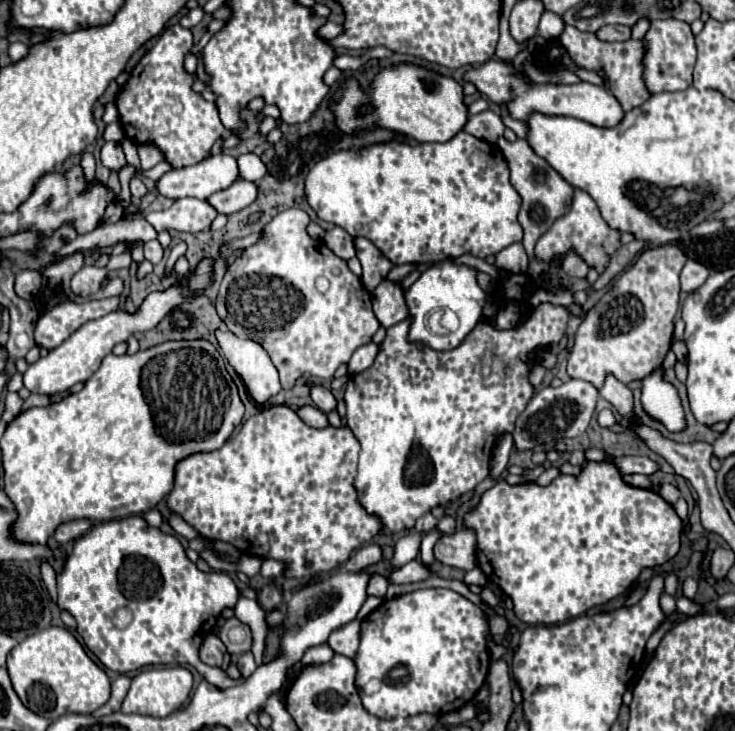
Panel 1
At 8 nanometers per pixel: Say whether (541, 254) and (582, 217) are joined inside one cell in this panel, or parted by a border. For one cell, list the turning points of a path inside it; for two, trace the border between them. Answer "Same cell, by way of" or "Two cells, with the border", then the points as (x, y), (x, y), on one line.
Same cell, by way of (558, 227)

